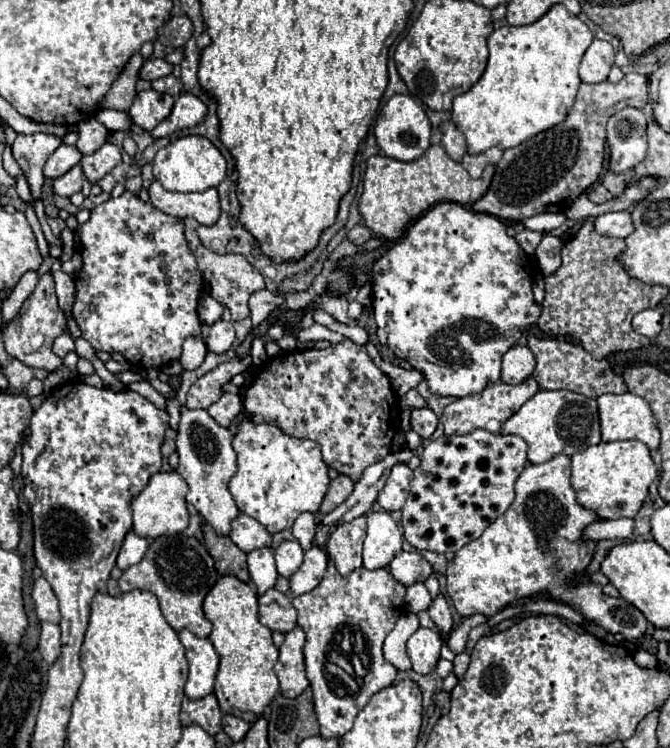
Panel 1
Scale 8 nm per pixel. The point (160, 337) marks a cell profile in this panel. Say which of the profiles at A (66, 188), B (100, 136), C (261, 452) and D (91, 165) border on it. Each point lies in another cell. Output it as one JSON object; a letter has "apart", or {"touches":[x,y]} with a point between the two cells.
{"A":"apart","B":"apart","C":"apart","D":"apart"}

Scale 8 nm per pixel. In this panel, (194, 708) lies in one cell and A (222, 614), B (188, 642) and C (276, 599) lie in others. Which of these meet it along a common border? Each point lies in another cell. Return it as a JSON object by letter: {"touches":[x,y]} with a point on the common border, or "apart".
{"A":{"touches":[218,702]},"B":{"touches":[199,698]},"C":"apart"}

